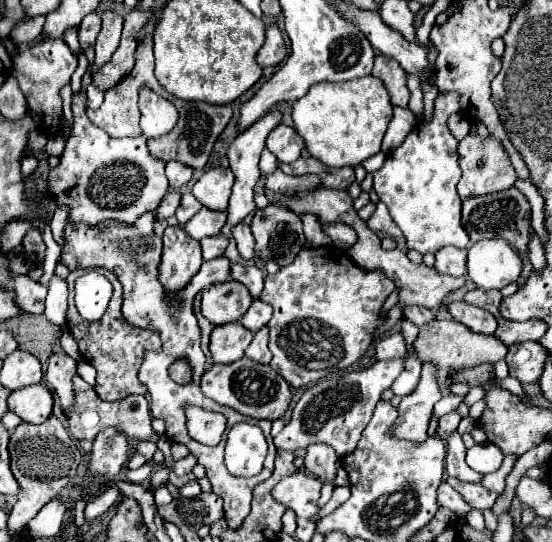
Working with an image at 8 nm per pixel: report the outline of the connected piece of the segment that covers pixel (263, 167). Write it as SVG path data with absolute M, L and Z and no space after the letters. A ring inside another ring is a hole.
M264 149L262 159L260 159L260 171L262 171L262 177L264 177L264 175L268 175L268 173L272 173L272 171L274 171L274 167L276 167L274 155L272 155L268 149Z

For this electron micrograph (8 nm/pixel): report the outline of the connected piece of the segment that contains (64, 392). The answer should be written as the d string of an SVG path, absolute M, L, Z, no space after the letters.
M58 353L50 357L46 379L54 387L64 413L68 413L70 407L74 405L74 385L72 385L74 375L76 375L76 361L72 357Z

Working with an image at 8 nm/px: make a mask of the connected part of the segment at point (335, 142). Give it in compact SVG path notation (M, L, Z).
M358 77L342 83L318 83L292 105L294 129L304 139L308 153L328 167L354 167L376 155L392 119L392 103L384 83L374 77Z

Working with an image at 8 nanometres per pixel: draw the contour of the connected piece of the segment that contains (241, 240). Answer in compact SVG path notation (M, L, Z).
M246 223L234 225L232 237L238 245L238 253L242 255L242 259L252 259L254 257L254 235L250 231L250 225L246 225Z

